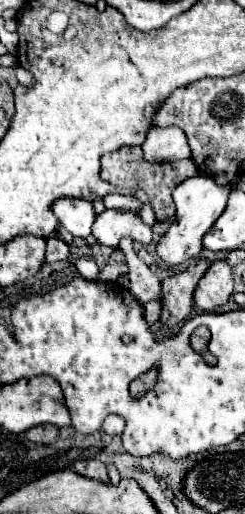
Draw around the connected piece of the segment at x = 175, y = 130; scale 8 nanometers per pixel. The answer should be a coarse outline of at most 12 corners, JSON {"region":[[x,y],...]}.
{"region":[[151,127],[143,155],[151,163],[191,157],[179,127]]}

